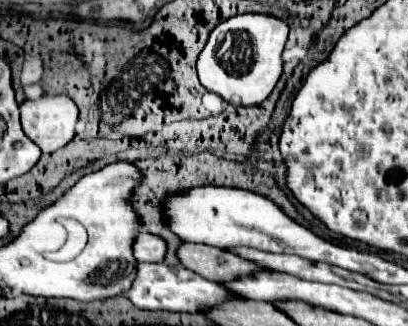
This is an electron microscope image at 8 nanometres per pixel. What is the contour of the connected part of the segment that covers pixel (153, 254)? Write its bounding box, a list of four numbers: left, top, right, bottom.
[132,233,166,263]

